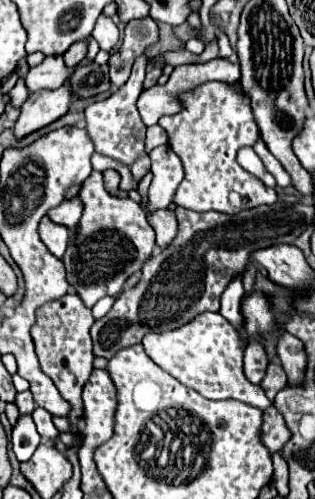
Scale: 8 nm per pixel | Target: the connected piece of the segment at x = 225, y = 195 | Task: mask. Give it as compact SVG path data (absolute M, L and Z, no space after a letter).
M207 82L183 92L179 100L183 106L179 114L159 118L159 126L167 132L169 148L181 158L185 170L185 178L179 184L173 202L195 212L215 210L223 214L227 214L229 206L255 208L261 204L273 204L277 200L277 192L237 164L237 150L253 146L259 138L249 100L245 100L241 86Z

